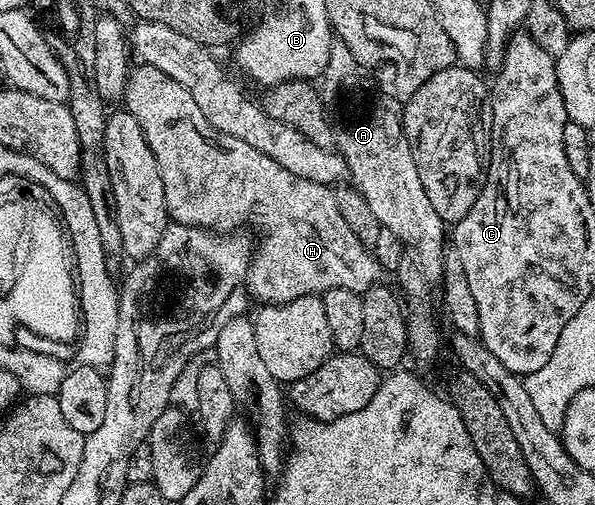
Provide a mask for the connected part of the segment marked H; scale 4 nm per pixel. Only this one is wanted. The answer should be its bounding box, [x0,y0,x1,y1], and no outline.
[122,64,382,306]

